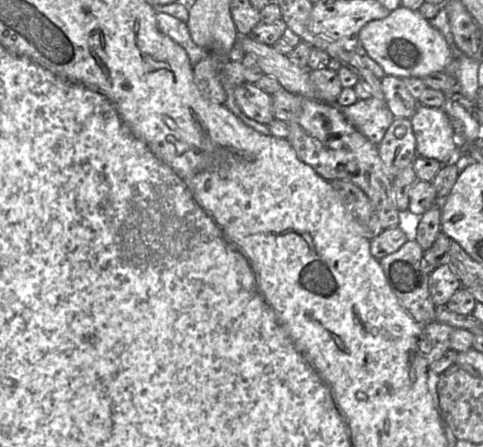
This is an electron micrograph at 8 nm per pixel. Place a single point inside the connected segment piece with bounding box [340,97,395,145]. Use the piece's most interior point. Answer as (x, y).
(371, 117)

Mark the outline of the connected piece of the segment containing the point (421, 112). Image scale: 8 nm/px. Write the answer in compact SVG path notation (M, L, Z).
M419 104L416 111L409 119L411 120L416 139L417 156L433 158L444 165L451 157L460 154L450 117L444 108L428 107Z

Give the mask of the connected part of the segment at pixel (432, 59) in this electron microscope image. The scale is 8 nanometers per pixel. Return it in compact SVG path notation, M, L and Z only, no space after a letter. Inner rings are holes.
M399 6L384 19L366 23L359 32L359 44L377 62L386 75L399 78L423 78L433 72L444 72L453 54L444 36L418 11Z

